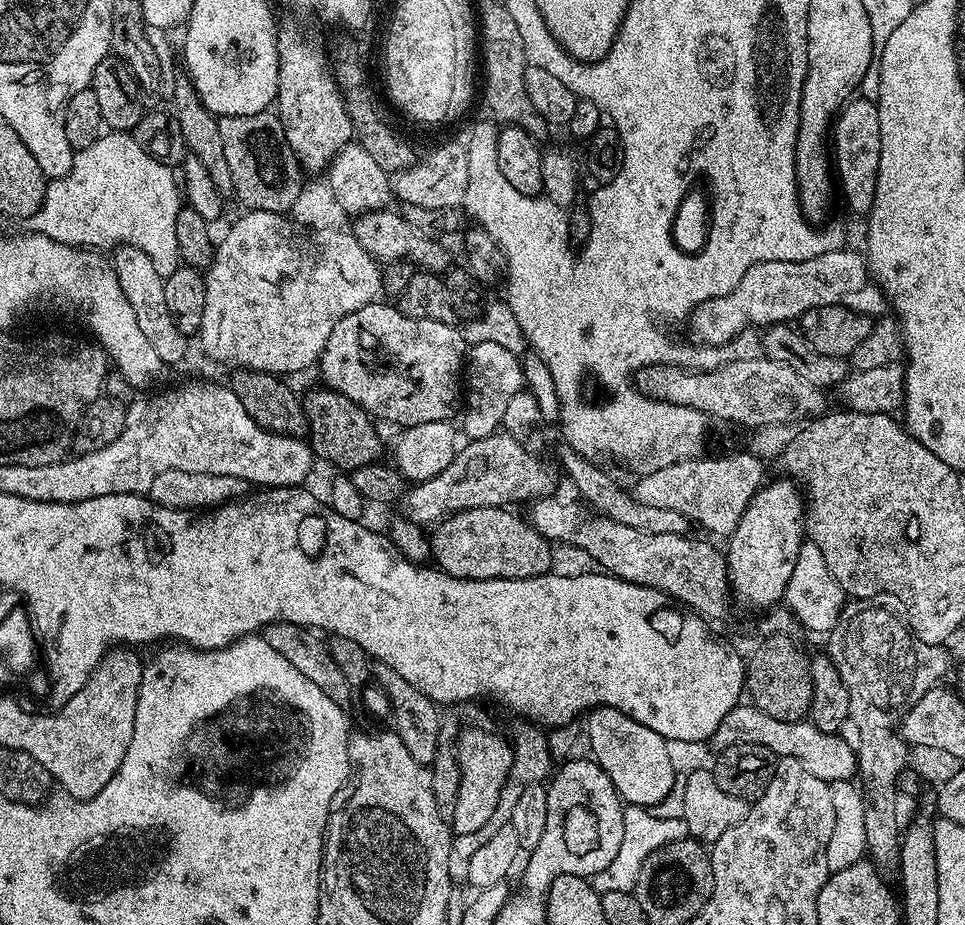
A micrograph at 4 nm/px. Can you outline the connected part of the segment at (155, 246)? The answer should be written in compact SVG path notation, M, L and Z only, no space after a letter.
M105 131L92 146L73 155L72 165L64 179L53 180L47 185L42 206L30 217L31 231L75 248L104 250L107 244L130 244L148 255L160 276L168 276L182 264L175 237L175 219L182 207L182 188L172 174L173 169L143 149L132 134Z

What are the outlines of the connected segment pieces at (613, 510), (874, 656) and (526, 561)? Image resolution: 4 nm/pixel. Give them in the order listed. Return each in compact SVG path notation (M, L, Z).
M561 443L559 445L558 458L564 466L564 470L579 493L577 495L597 513L607 516L609 520L616 521L620 525L631 526L644 534L668 534L678 533L685 535L690 527L690 521L676 510L662 510L661 507L646 506L637 500L629 491L624 492L615 482L600 468L597 463L577 454L573 447Z
M869 603L860 606L860 609L848 617L847 614L839 617L838 623L831 632L827 633L828 648L826 655L834 662L846 690L850 694L850 710L848 720L856 727L860 735L860 741L855 741L856 771L858 784L862 789L864 800L863 825L865 827L866 856L871 863L880 869L881 873L899 869L900 866L900 842L902 828L898 824L897 815L894 812L894 800L897 794L896 783L898 774L909 763L909 745L900 739L898 725L901 716L908 711L926 690L937 687L940 680L948 672L948 648L938 644L922 642L919 636L903 619L895 620L890 613L878 605Z
M507 507L468 508L447 517L436 530L430 536L431 559L441 572L459 580L521 580L553 571L553 545L525 517L515 516Z

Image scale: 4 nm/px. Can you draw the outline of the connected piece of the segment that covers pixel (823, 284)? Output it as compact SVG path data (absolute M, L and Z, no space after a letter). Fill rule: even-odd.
M842 247L802 262L767 260L750 266L729 296L712 296L692 313L693 334L700 336L701 345L719 346L730 343L741 332L756 326L752 324L771 326L796 322L810 310L822 306L842 306L861 312L863 316L883 317L890 308L888 297L873 280L867 259L861 253L859 256L848 251L847 247Z

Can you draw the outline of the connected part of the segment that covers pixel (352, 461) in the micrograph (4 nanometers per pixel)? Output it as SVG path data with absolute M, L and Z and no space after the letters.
M327 386L305 394L302 403L307 414L308 441L313 455L351 472L358 466L377 463L382 457L382 442L373 417L356 402Z

